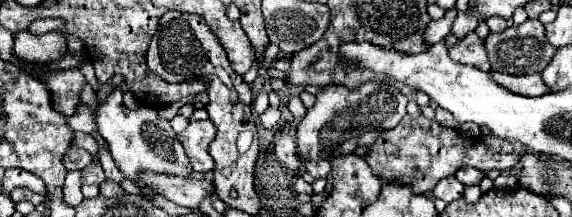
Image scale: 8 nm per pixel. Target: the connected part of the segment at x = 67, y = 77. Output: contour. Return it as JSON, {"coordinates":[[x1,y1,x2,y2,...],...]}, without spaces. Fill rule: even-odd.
{"coordinates":[[80,69,70,71,50,71,40,75,38,71,30,71,32,75,38,75,46,87,50,89,50,99,54,109,58,109,64,117,72,117,76,113,76,105,80,101,80,93,86,83]]}

